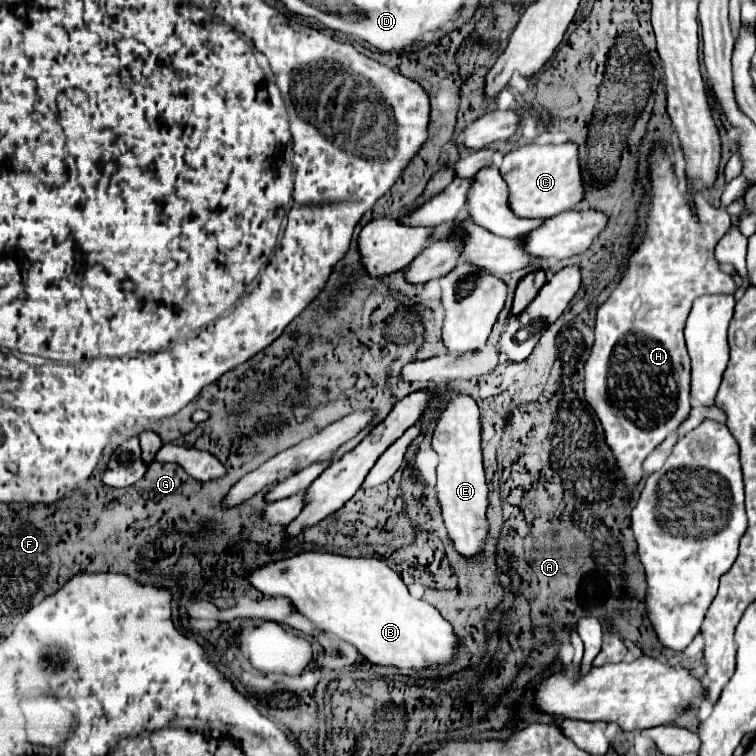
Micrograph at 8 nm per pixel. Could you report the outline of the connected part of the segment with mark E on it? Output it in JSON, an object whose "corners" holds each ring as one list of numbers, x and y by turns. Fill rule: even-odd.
{"corners":[[457,395,447,409,441,413,441,419,435,425,433,449,439,453,437,465,437,497,441,501,445,527,455,549,465,559,475,559,485,551,485,541,489,535,487,521,487,481,481,461,481,425,479,409,471,397]]}

